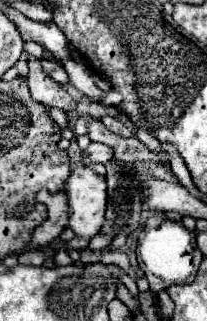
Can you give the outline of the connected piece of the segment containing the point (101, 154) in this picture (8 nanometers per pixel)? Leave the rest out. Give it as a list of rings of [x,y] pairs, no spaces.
[[[90,143],[84,151],[82,151],[82,157],[86,163],[108,163],[112,159],[112,149],[108,145],[102,145],[102,143]]]

